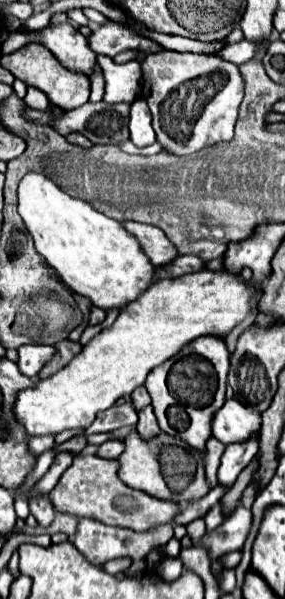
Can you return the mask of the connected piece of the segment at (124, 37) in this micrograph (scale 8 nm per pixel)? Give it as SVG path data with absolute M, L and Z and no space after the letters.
M113 21L99 27L97 31L91 31L91 35L87 39L89 39L89 47L97 55L107 55L107 57L115 57L117 53L127 51L127 49L141 49L143 53L163 51L163 47L159 43L153 43L147 37L139 37L131 29L127 29L119 23L113 23Z

